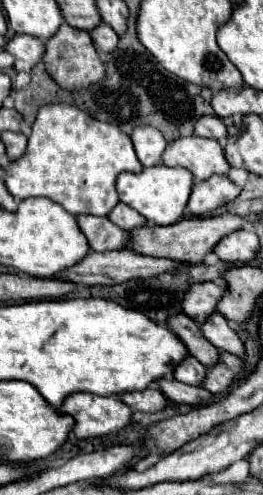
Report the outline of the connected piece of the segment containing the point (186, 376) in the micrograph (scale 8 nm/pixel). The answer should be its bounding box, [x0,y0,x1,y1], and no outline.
[175,356,207,386]

